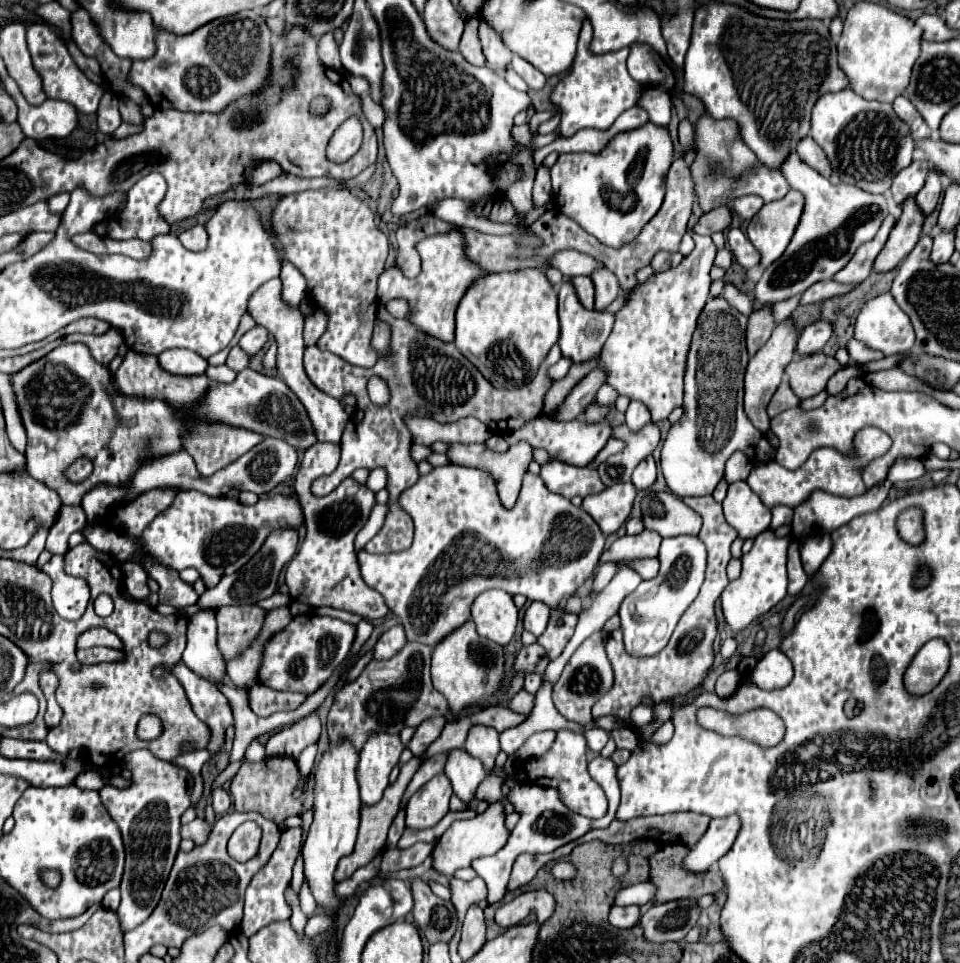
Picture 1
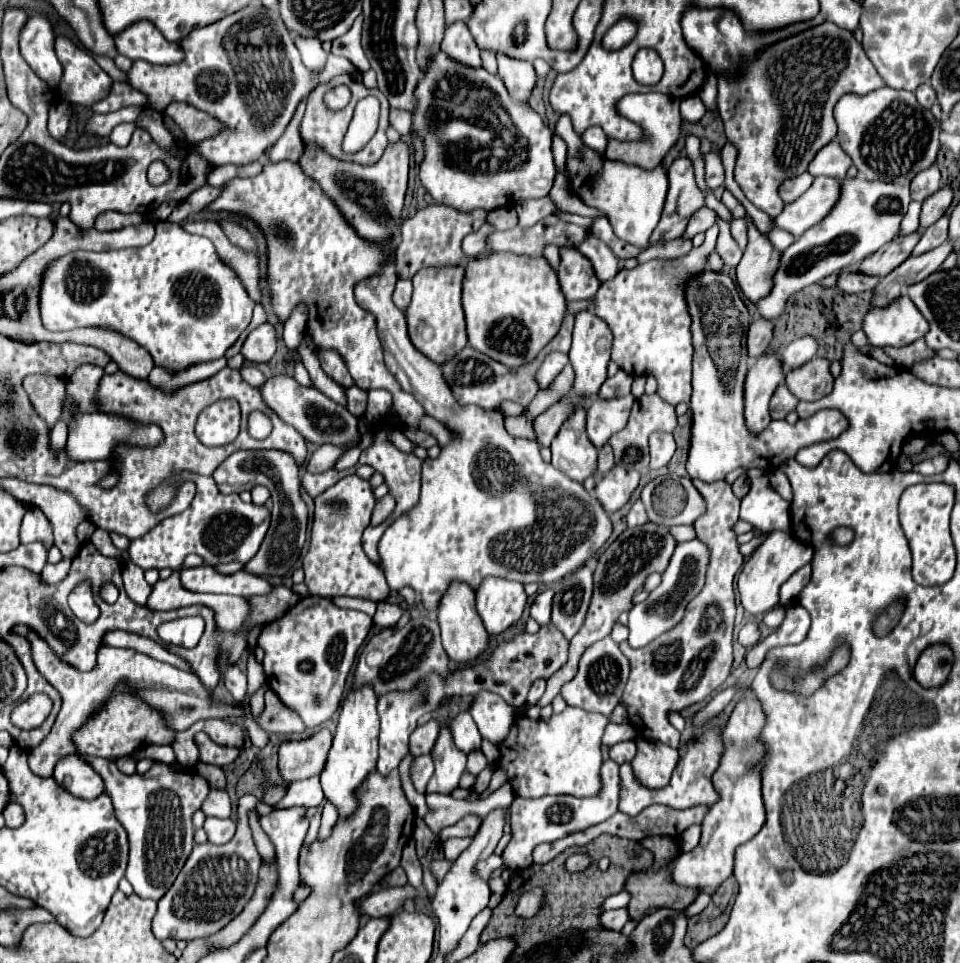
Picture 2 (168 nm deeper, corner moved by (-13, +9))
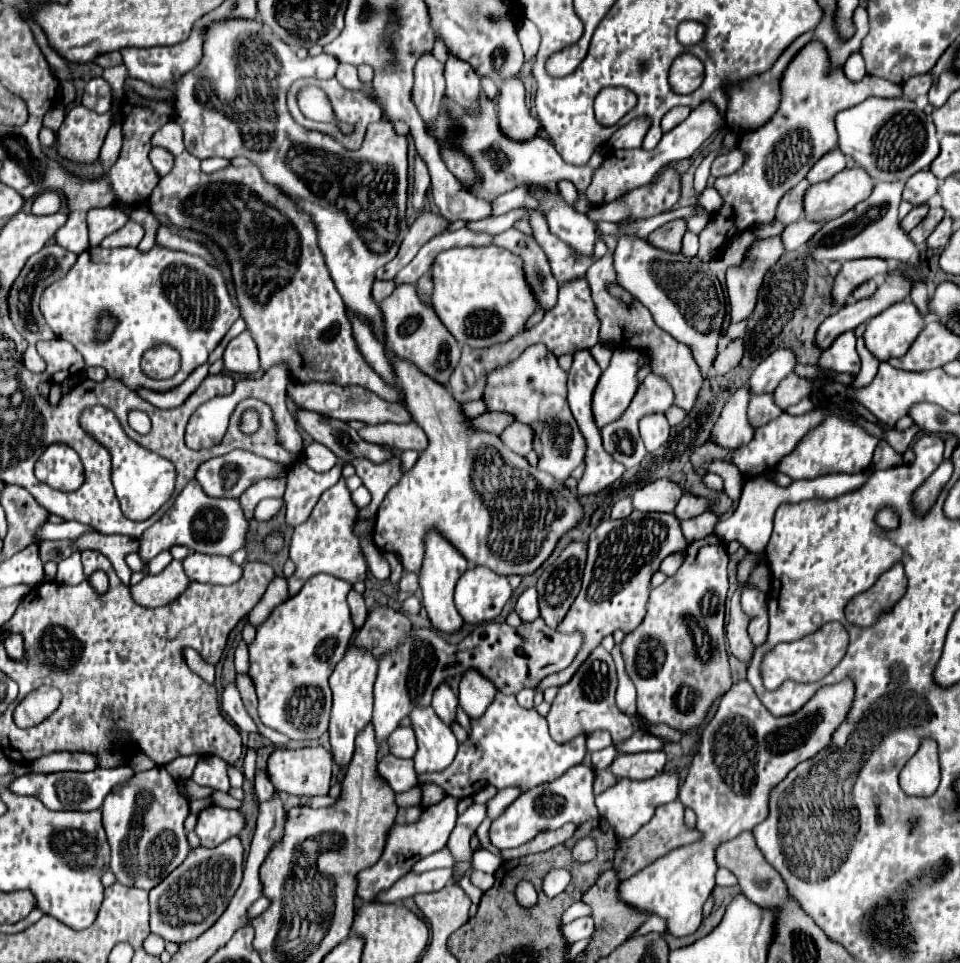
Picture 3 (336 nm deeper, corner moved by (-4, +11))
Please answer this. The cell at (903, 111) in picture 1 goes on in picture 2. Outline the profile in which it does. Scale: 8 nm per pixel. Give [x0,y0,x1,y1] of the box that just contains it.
[916,84,936,108]

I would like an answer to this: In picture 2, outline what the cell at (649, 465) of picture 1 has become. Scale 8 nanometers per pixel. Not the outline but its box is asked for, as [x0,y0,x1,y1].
[650,432,676,470]

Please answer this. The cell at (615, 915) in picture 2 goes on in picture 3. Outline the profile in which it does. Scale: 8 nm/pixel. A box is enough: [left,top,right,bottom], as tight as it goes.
[563,916,595,944]

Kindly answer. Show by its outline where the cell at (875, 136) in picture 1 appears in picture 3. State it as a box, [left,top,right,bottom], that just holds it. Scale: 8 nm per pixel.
[835,96,939,182]

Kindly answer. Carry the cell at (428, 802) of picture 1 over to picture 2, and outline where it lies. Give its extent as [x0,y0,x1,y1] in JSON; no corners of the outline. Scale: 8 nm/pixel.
[426,724,466,794]

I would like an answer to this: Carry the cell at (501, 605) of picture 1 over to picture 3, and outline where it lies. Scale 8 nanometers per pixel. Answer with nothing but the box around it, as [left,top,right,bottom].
[455,566,513,624]

